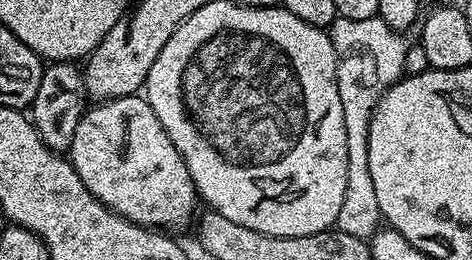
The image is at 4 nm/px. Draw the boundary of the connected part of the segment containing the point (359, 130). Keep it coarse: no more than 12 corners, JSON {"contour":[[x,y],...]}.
{"contour":[[380,16],[330,34],[347,141],[334,225],[367,240],[382,221],[369,127],[410,43]]}

